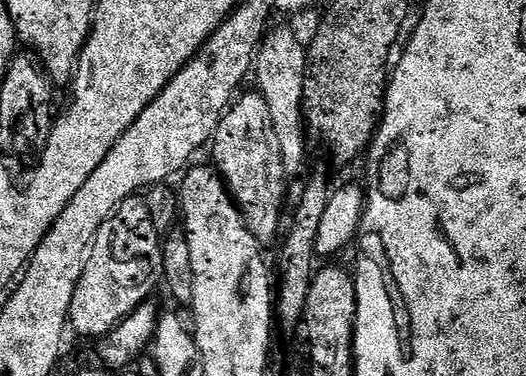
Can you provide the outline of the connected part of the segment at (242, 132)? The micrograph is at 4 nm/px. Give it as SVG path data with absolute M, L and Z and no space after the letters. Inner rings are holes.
M258 93L242 95L223 114L215 130L213 148L219 162L218 174L225 180L226 190L241 212L249 233L253 233L260 244L268 245L279 231L279 214L285 200L285 193L279 190L279 162L283 160L281 141L277 141L277 129L273 129L273 117L269 117L265 97Z

